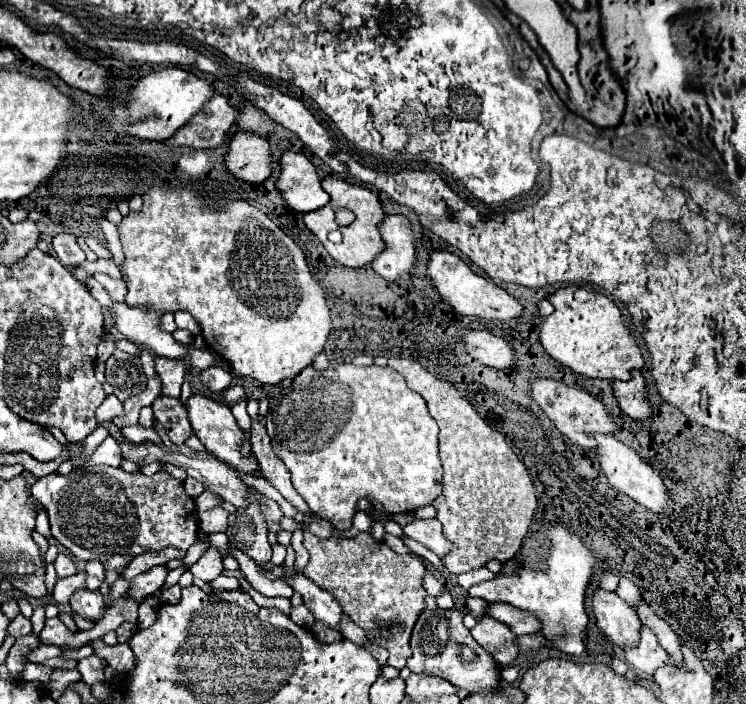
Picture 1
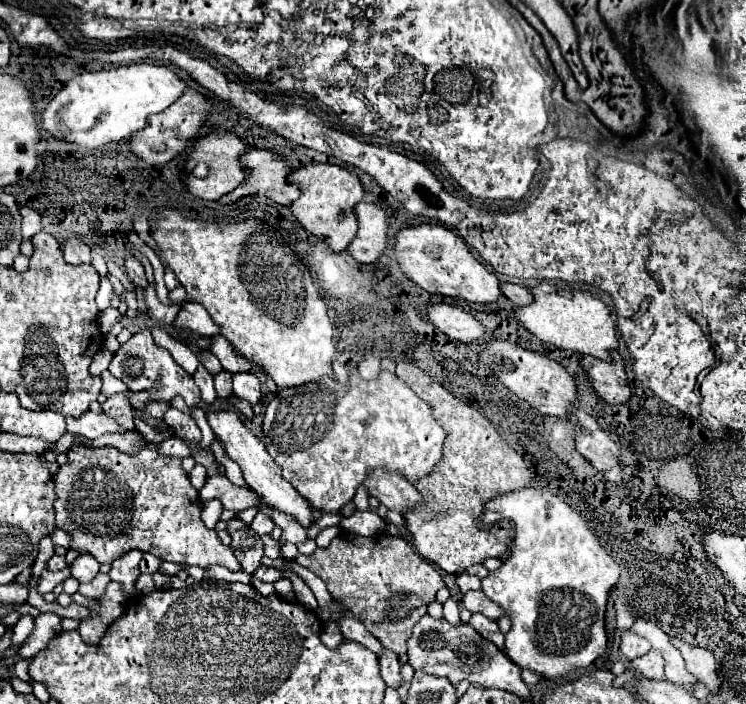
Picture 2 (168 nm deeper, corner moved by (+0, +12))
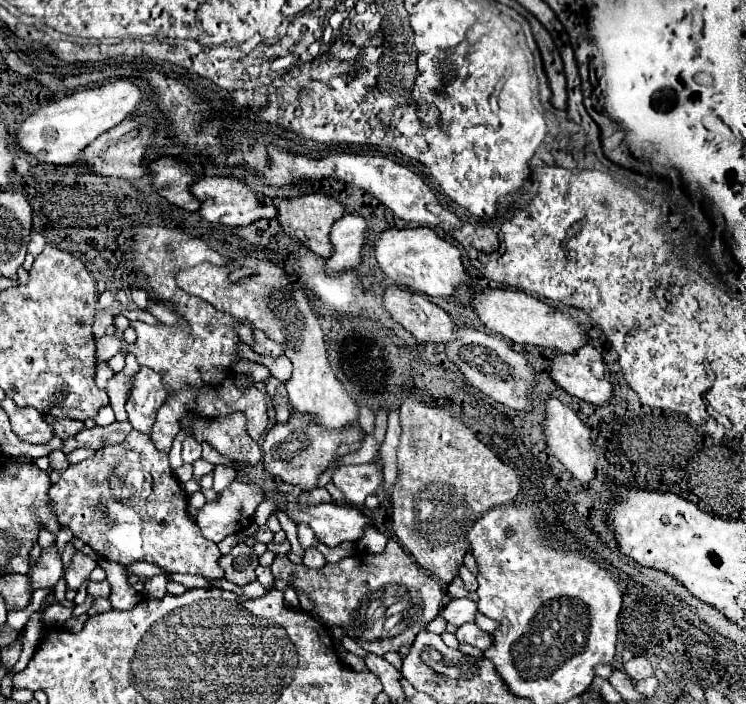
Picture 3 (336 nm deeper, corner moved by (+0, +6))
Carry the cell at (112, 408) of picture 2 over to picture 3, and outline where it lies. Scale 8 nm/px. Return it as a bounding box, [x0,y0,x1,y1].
[63,422,133,452]

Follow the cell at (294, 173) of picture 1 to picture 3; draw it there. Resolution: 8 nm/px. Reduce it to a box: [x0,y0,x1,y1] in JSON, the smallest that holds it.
[191,176,277,226]

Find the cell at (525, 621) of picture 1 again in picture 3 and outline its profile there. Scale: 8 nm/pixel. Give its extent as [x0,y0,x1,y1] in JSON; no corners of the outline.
[439,598,479,626]

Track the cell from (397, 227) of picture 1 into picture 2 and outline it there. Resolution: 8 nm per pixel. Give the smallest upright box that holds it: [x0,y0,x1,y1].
[347,202,387,264]

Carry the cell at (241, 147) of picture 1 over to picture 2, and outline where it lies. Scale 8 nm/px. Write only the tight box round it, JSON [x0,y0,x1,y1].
[183,132,247,200]

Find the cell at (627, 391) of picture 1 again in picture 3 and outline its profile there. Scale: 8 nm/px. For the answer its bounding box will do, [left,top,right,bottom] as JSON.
[551,344,613,406]

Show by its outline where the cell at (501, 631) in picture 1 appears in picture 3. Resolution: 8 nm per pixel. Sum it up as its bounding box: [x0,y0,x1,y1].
[455,624,491,652]

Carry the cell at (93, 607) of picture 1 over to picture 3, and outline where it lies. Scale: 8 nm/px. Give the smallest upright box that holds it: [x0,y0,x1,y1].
[87,580,109,598]

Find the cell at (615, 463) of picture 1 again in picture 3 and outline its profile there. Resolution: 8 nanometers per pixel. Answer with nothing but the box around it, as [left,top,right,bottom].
[545,398,597,484]

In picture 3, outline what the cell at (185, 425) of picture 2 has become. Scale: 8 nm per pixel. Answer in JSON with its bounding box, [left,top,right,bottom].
[183,436,201,462]

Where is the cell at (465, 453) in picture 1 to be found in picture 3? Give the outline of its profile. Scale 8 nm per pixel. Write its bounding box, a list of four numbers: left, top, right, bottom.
[393,394,519,584]

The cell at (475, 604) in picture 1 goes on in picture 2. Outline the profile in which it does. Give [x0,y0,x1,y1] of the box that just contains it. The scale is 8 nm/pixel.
[455,572,481,594]

